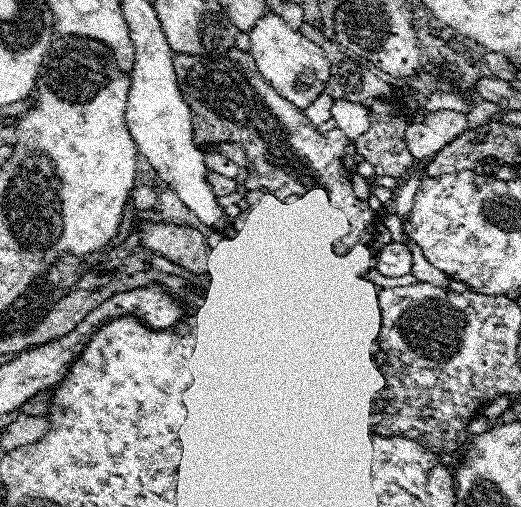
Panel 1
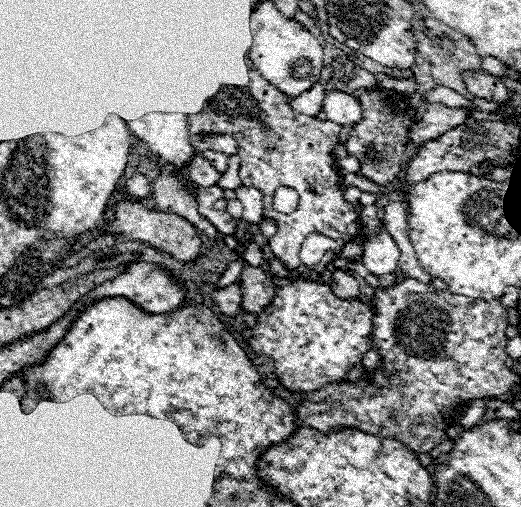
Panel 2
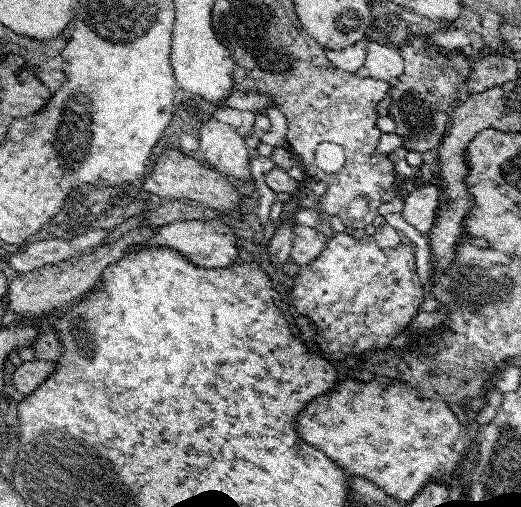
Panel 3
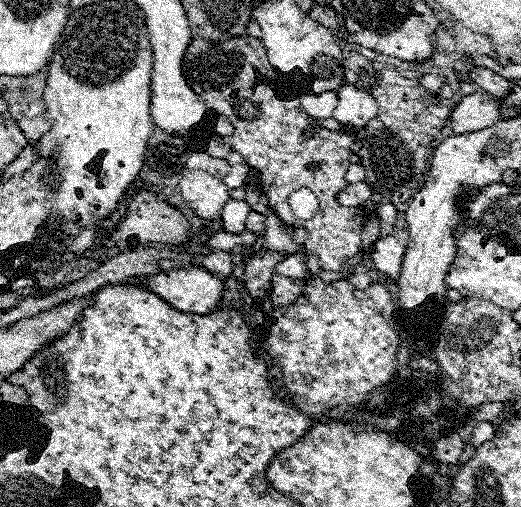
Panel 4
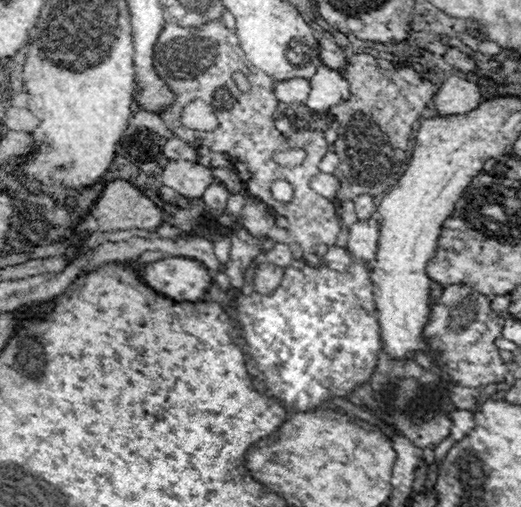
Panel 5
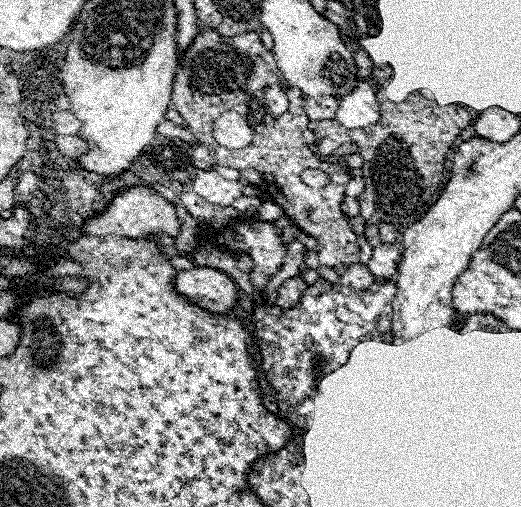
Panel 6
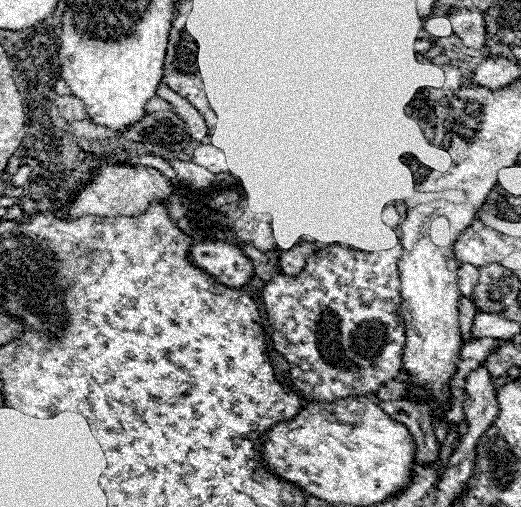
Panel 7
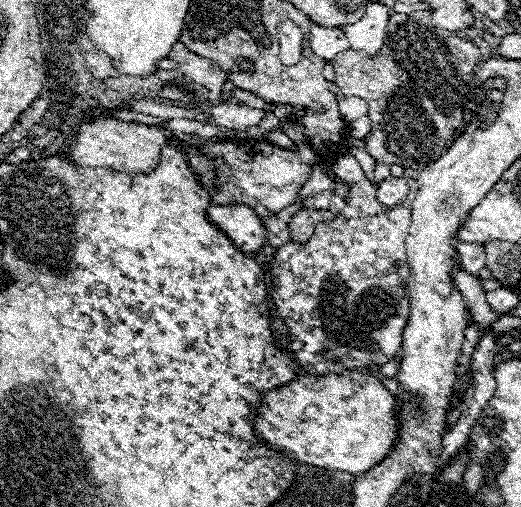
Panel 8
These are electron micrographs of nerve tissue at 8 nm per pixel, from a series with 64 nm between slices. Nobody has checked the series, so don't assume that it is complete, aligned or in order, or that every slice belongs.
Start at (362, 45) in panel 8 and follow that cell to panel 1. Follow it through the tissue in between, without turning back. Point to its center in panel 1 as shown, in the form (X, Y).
(353, 118)

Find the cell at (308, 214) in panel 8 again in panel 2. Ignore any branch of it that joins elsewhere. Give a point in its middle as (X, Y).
(259, 289)

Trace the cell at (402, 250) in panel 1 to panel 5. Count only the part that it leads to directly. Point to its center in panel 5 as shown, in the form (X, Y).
(363, 235)

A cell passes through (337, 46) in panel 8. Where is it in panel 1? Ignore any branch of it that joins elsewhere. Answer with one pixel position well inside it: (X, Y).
(319, 112)

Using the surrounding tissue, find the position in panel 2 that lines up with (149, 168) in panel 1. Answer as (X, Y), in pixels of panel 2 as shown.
(142, 158)

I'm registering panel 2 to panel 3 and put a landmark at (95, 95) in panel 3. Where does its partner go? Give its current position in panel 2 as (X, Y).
(49, 138)

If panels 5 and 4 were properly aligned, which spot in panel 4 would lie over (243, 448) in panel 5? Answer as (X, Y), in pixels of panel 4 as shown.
(262, 458)

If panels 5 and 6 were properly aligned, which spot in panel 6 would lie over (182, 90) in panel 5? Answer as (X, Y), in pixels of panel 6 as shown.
(218, 103)

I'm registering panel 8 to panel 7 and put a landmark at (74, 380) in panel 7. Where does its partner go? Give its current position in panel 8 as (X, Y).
(76, 334)

